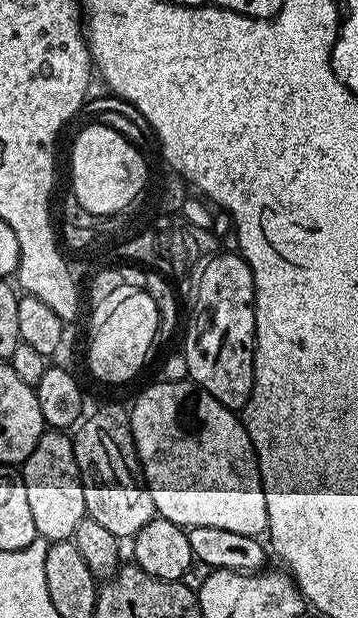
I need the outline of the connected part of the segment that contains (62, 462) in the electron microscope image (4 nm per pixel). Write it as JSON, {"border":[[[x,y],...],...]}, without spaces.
{"border":[[[47,429],[37,441],[33,453],[29,453],[27,460],[21,464],[25,494],[29,496],[29,510],[33,513],[36,536],[48,541],[71,539],[77,525],[81,525],[87,514],[74,447],[70,434],[59,429]]]}

